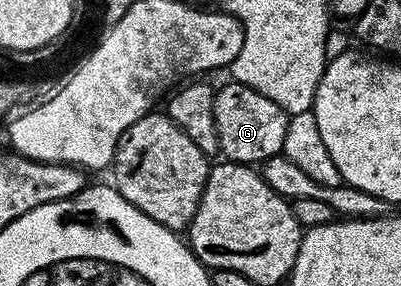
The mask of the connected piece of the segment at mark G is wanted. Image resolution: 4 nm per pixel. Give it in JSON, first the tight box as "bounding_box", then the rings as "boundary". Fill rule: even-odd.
{"bounding_box":[213,81,288,165],"boundary":[[[227,81],[215,93],[213,121],[217,125],[217,141],[224,160],[232,163],[261,165],[269,157],[280,154],[285,145],[288,114],[269,97],[249,89],[243,83]]]}

